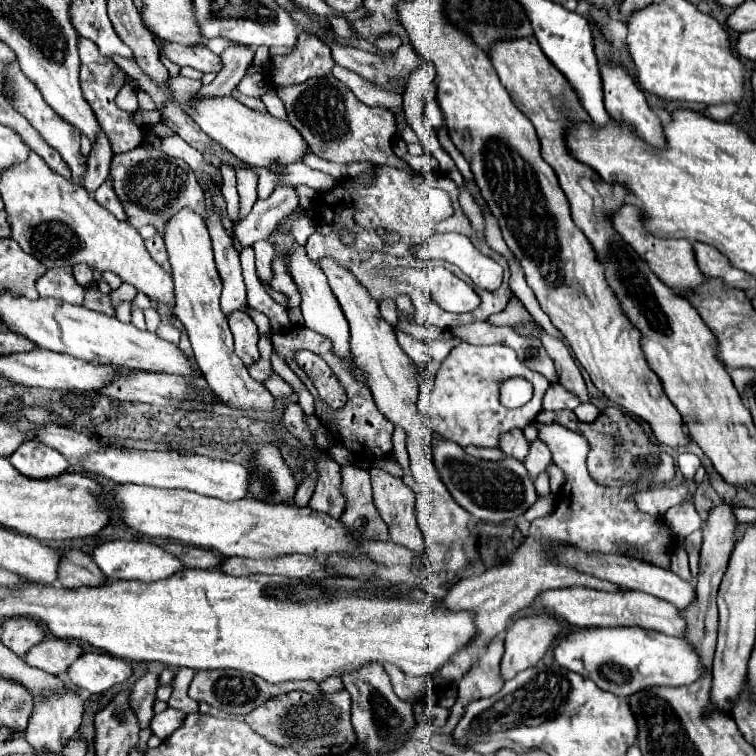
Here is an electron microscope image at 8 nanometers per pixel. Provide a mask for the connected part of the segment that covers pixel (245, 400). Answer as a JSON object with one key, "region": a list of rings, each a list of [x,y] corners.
{"region":[[[183,208],[181,212],[177,212],[165,228],[165,246],[169,252],[169,260],[173,266],[173,280],[175,280],[175,310],[173,312],[189,334],[195,360],[209,388],[219,396],[223,404],[231,408],[271,412],[275,406],[275,398],[261,382],[249,376],[245,364],[237,360],[237,354],[233,350],[233,334],[219,306],[223,284],[215,268],[211,238],[203,218],[197,216],[197,212],[189,212],[189,208]]]}

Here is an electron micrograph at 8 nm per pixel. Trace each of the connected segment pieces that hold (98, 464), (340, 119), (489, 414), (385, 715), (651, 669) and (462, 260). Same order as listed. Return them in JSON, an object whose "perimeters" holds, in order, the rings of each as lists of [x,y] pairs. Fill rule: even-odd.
{"perimeters":[[[[109,448],[97,456],[89,456],[81,466],[97,476],[105,476],[119,484],[145,484],[155,488],[183,488],[203,496],[215,496],[219,500],[241,500],[249,498],[251,472],[237,462],[221,462],[199,454],[177,454],[177,452],[145,452],[129,448]]],[[[321,76],[321,78],[309,78],[303,84],[281,86],[277,88],[277,96],[287,108],[289,122],[305,138],[309,150],[319,158],[337,164],[371,162],[375,166],[403,168],[403,162],[393,152],[393,140],[395,140],[393,136],[397,134],[395,114],[387,108],[379,106],[373,108],[363,104],[337,78]]],[[[461,342],[451,350],[451,354],[443,360],[437,378],[435,388],[431,396],[431,406],[427,414],[423,414],[423,424],[439,432],[443,438],[453,440],[461,446],[487,446],[495,448],[499,444],[499,436],[509,432],[511,428],[525,428],[529,420],[537,416],[537,412],[543,410],[541,400],[545,390],[549,388],[549,382],[545,376],[537,374],[535,370],[529,370],[519,358],[517,352],[509,346],[493,344],[493,346],[473,346]],[[511,376],[523,376],[533,384],[533,398],[517,410],[509,410],[501,406],[499,402],[499,382],[507,380]]],[[[369,664],[369,668],[359,668],[349,676],[341,676],[345,690],[353,700],[353,728],[357,732],[359,748],[365,748],[369,754],[387,754],[399,748],[399,740],[405,732],[409,732],[415,724],[413,708],[403,702],[391,686],[391,680],[381,664]]],[[[593,628],[577,630],[555,646],[555,662],[593,680],[601,690],[631,696],[651,686],[687,686],[703,676],[701,658],[685,638],[643,628]]],[[[436,234],[423,246],[415,248],[415,256],[421,260],[435,258],[459,266],[479,288],[497,290],[503,280],[503,268],[463,234]]]]}

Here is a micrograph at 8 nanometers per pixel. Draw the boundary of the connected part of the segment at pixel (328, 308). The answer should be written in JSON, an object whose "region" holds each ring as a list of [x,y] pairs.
{"region":[[[291,218],[281,220],[279,226],[281,226],[283,230],[279,230],[279,228],[273,230],[267,240],[269,240],[269,242],[279,250],[279,254],[283,254],[285,260],[287,260],[287,270],[289,270],[289,274],[291,274],[291,278],[293,278],[293,282],[297,284],[297,290],[299,290],[299,294],[301,294],[301,310],[303,310],[305,326],[311,328],[311,330],[315,330],[315,332],[319,332],[319,334],[323,334],[323,336],[327,336],[327,338],[333,342],[333,352],[339,354],[341,358],[351,360],[353,354],[349,352],[349,324],[347,324],[347,320],[345,320],[345,316],[343,316],[343,312],[341,312],[341,306],[339,306],[337,298],[333,296],[333,292],[331,292],[331,288],[329,288],[329,282],[325,280],[325,274],[321,272],[321,268],[317,268],[317,264],[309,260],[305,248],[299,246],[291,234],[285,234],[285,232],[289,230],[289,224],[291,224]]]}

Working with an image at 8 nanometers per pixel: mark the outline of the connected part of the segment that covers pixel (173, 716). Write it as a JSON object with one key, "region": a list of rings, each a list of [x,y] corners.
{"region":[[[167,708],[165,712],[153,716],[151,730],[153,730],[155,736],[159,736],[161,740],[165,740],[175,728],[179,728],[183,724],[183,718],[185,718],[183,712],[175,710],[175,708]]]}

